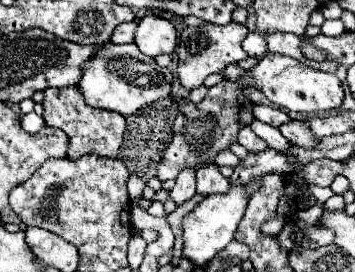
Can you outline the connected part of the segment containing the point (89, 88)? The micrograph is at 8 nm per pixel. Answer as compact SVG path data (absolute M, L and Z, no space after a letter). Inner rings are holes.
M109 44L85 64L79 88L85 94L85 102L89 102L89 106L129 116L139 112L143 106L169 98L173 90L173 74L169 68L163 68L153 58L141 54L135 44Z

